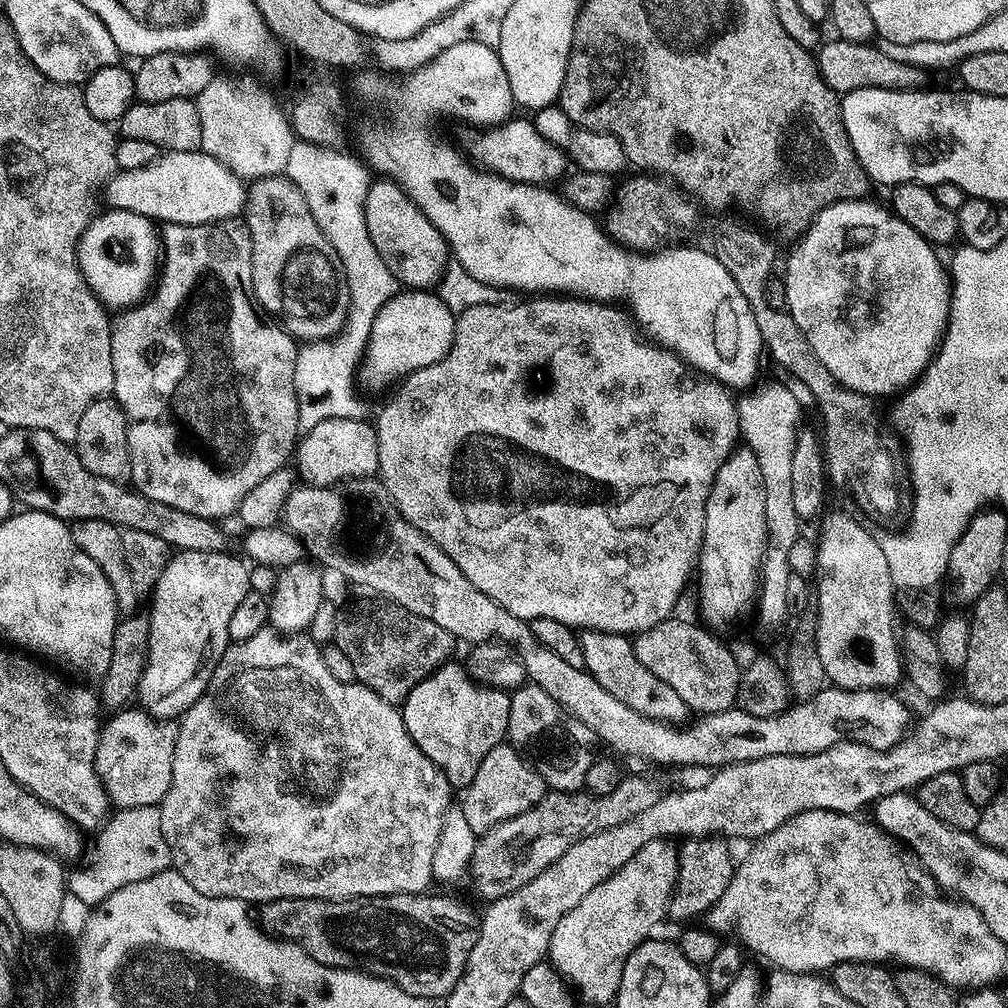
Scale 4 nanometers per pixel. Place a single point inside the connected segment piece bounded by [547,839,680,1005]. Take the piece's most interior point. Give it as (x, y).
(589, 947)

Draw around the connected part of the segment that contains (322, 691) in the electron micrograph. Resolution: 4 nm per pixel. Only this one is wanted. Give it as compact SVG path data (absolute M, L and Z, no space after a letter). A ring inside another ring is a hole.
M269 626L258 630L258 634L254 634L254 638L246 638L245 640L229 643L228 649L222 654L218 666L212 672L212 681L209 682L208 689L189 706L188 711L183 716L179 717L170 790L166 790L164 799L160 801L158 807L161 812L162 834L172 851L171 867L174 869L175 875L186 878L186 882L190 882L190 886L194 886L194 890L198 890L198 894L206 894L214 898L234 898L235 900L245 901L252 906L263 906L269 904L272 900L297 900L298 898L354 900L361 896L389 896L399 892L423 893L427 889L424 887L430 882L433 883L434 880L432 875L434 846L438 846L444 815L453 803L452 795L454 795L454 789L448 783L448 779L440 773L438 766L434 766L434 762L430 762L430 758L426 758L426 754L422 754L422 750L418 750L414 738L410 738L410 734L404 725L401 709L397 705L387 704L385 700L378 698L378 694L374 694L374 690L370 690L362 683L343 684L338 682L338 678L334 678L334 674L330 674L330 670L326 670L326 662L324 661L321 645L314 643L311 636L307 634L281 635L275 628Z

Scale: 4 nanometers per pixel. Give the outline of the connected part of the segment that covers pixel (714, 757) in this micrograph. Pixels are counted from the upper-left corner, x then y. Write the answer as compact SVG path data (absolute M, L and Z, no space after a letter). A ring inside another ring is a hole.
M468 578L460 580L460 588L456 588L456 580L444 580L444 584L436 588L436 592L444 592L444 596L448 596L448 604L444 604L444 608L452 608L452 612L436 612L436 616L440 616L440 627L455 639L466 640L468 644L496 641L513 648L531 683L545 690L572 716L585 722L601 743L606 742L628 756L648 758L658 764L721 768L725 764L764 757L821 753L841 743L848 733L852 735L849 737L872 749L888 749L903 739L909 727L910 714L891 691L825 686L813 698L797 701L772 718L754 716L733 706L726 711L707 713L686 729L675 728L626 707L609 691L603 690L587 669L567 665L558 654L546 650L534 637L527 621L510 614L486 594L476 596L478 588ZM460 588L464 588L464 596L468 596L468 612L460 612L460 608L464 608L464 604L460 604ZM476 600L480 600L480 636L476 636L476 628L472 628L472 624L456 624L456 620L468 620L468 616L472 616Z

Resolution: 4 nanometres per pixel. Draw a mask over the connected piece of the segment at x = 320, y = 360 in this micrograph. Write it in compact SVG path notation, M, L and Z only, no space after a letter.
M297 138L291 147L286 171L288 179L304 191L306 206L310 206L314 222L318 222L330 246L334 246L344 267L350 294L348 316L340 331L327 339L301 343L296 353L294 386L298 394L298 426L301 433L314 430L318 422L326 422L330 418L353 416L355 420L365 419L364 404L356 397L358 367L378 310L402 288L390 266L382 262L382 254L374 250L374 242L370 242L370 230L366 230L364 207L370 183L369 169L355 155L347 156L336 150L327 144L315 144Z

